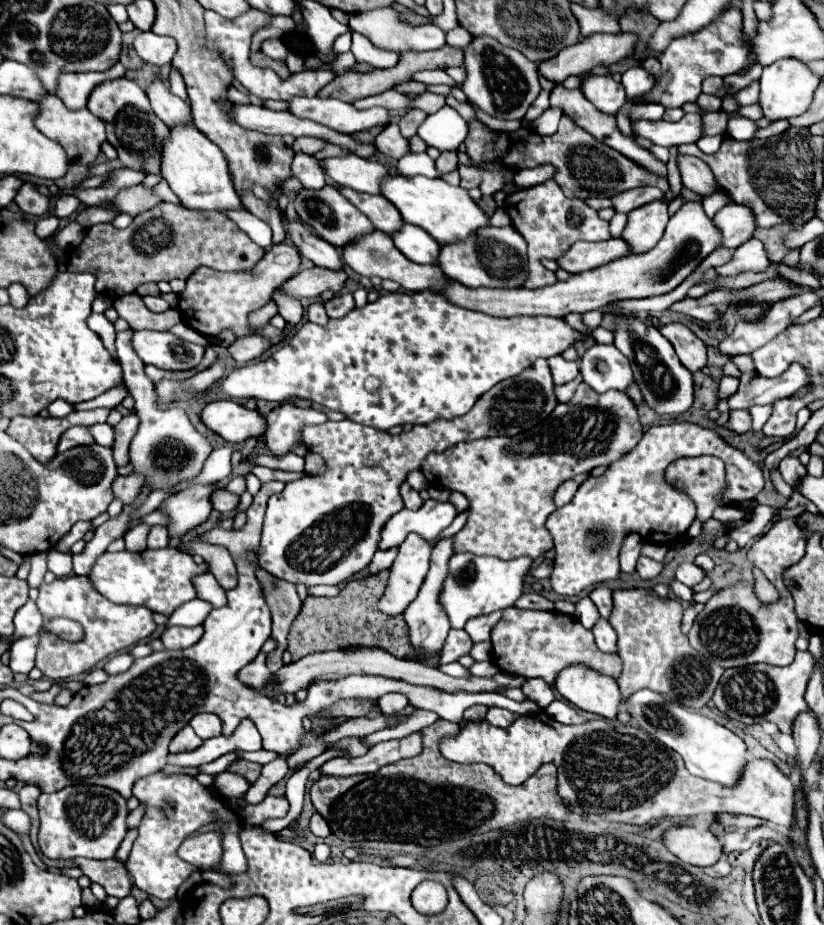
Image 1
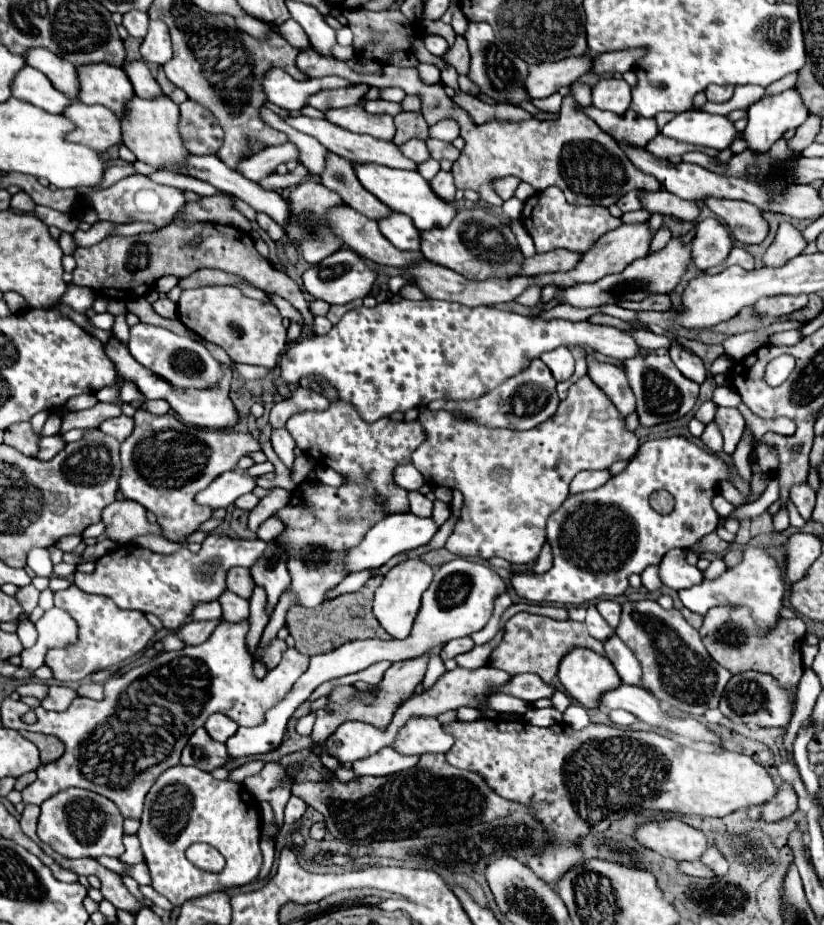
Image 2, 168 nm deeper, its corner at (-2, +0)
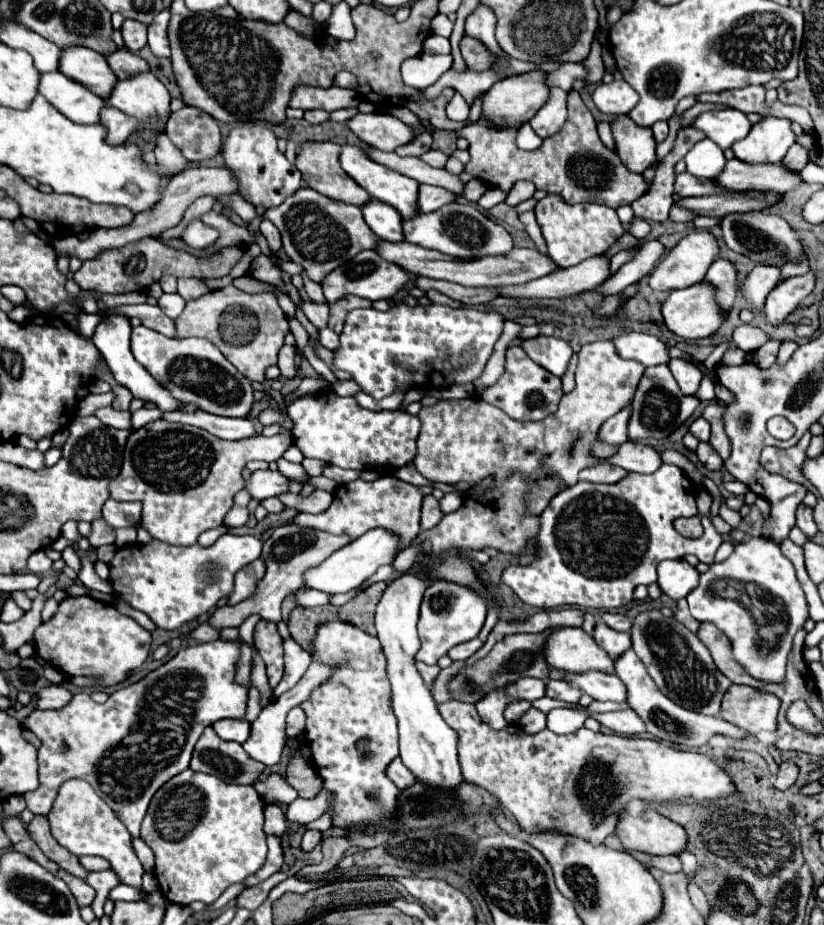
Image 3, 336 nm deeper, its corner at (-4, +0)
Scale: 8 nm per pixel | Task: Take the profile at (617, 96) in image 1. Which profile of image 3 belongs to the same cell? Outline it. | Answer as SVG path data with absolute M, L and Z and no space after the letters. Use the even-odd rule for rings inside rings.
M626 81L600 83L592 97L596 107L610 115L626 115L638 103L638 93Z

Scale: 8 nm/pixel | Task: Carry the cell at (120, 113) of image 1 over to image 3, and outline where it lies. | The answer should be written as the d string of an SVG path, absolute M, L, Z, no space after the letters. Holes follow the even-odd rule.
M64 47L60 53L60 73L82 83L92 93L108 99L112 87L116 85L116 77L108 67L104 55L88 49L88 47Z

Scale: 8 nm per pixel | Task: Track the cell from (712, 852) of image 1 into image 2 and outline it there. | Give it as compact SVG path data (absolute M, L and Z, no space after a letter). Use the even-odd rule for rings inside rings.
M678 819L650 821L638 827L636 839L662 857L676 861L698 861L708 849L706 835L700 829L694 829Z

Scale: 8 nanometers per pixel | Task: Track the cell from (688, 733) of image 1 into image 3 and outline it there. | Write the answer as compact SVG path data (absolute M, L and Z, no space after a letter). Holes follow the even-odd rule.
M560 671L562 677L574 685L578 685L584 693L594 697L596 701L626 701L626 687L620 683L616 675L602 671L586 671L586 673L568 673Z

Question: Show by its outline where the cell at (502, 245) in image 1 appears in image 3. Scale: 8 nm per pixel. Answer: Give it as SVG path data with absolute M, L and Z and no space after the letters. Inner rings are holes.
M448 203L432 213L418 213L412 219L404 219L404 241L424 249L436 249L456 259L478 259L480 255L506 255L512 249L512 237L508 231L488 219L470 203Z

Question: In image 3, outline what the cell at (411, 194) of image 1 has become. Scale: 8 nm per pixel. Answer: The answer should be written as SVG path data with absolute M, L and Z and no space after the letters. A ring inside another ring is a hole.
M342 145L340 149L340 165L342 169L362 187L370 193L372 199L378 199L382 203L392 205L404 219L410 219L412 215L416 215L416 195L418 195L418 183L410 177L404 177L402 173L388 169L384 165L378 165L376 161L370 159L370 155L366 155L364 149L354 147L354 145Z

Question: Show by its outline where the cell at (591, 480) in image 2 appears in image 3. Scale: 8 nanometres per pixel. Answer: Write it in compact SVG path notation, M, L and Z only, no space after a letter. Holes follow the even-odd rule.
M594 465L584 471L580 471L580 481L592 481L592 483L618 483L626 477L626 471L622 467L614 465Z

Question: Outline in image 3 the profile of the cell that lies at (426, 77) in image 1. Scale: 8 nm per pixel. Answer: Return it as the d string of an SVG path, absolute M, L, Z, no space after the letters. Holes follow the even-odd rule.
M524 123L524 127L518 131L516 135L516 143L520 149L524 151L532 151L532 149L538 149L542 145L542 139L532 131L530 123Z

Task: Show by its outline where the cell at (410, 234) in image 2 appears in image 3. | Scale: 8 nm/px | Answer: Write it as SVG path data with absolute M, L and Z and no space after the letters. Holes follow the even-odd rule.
M370 199L362 207L362 215L366 225L384 241L400 243L404 241L402 233L402 217L394 211L394 207L388 207L386 203L376 203L376 199Z

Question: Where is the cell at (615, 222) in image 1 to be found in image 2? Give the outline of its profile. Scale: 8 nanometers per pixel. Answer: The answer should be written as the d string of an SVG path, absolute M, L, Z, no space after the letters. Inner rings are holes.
M644 209L624 213L621 217L623 223L641 223L651 218L652 214Z

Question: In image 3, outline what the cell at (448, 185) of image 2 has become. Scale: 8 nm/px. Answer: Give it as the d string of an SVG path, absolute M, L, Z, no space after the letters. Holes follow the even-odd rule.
M420 185L418 187L418 211L420 213L430 213L440 209L444 203L454 201L456 195L452 195L450 191L444 191L440 187L432 187L432 185Z

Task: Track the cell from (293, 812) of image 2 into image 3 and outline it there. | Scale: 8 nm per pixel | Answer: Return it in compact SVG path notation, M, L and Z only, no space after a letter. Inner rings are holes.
M328 621L322 623L316 631L316 637L312 641L312 661L330 665L334 669L332 675L312 691L308 701L300 705L300 709L306 713L304 739L312 751L312 765L316 773L322 777L324 785L316 797L312 799L298 797L296 801L292 801L286 809L288 821L307 825L316 821L320 815L330 813L332 827L360 833L366 831L368 827L378 827L378 831L402 831L404 827L398 819L400 789L386 777L390 761L398 757L398 729L396 717L392 715L390 687L386 677L386 658L380 641L376 637L366 637L366 633L352 623Z

